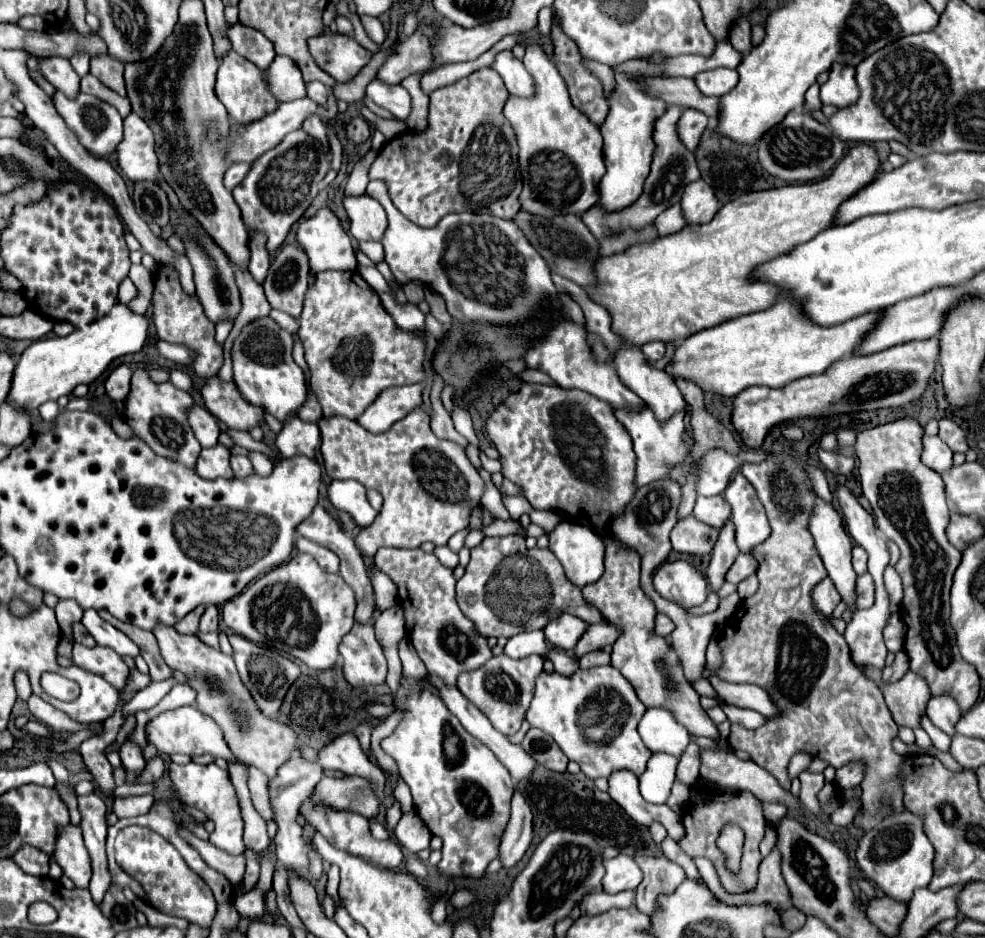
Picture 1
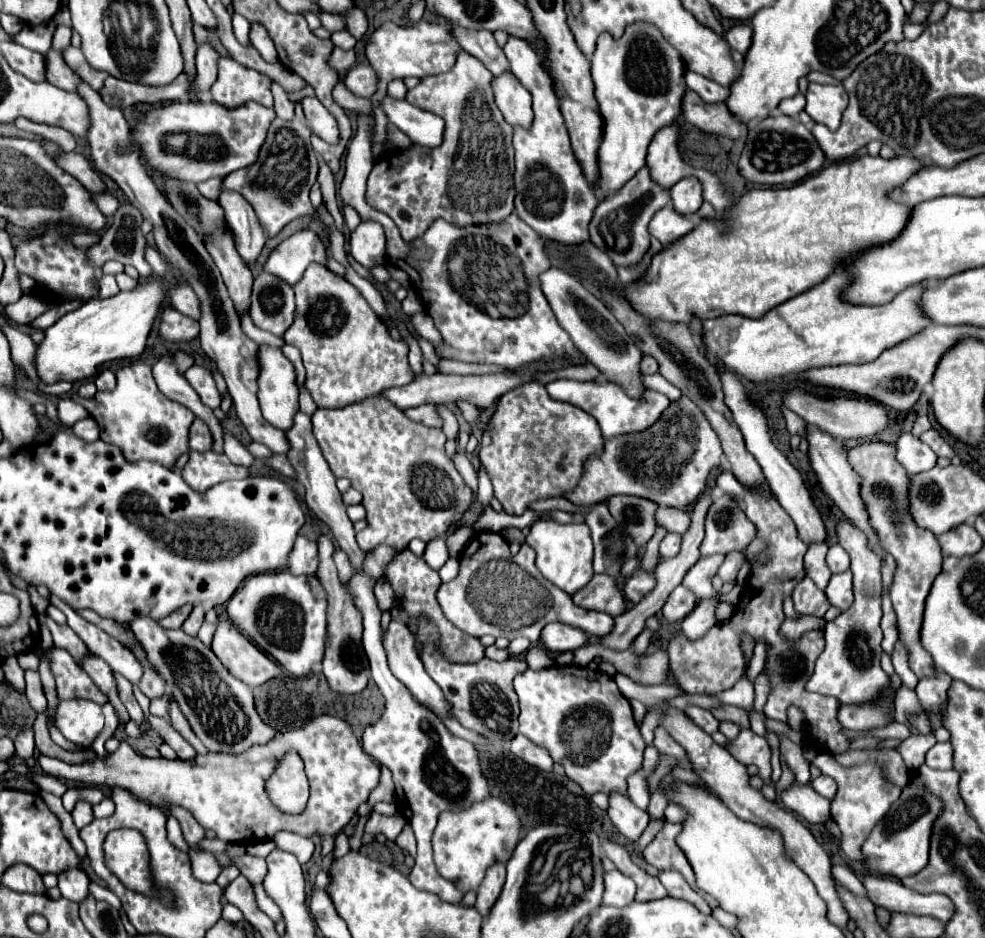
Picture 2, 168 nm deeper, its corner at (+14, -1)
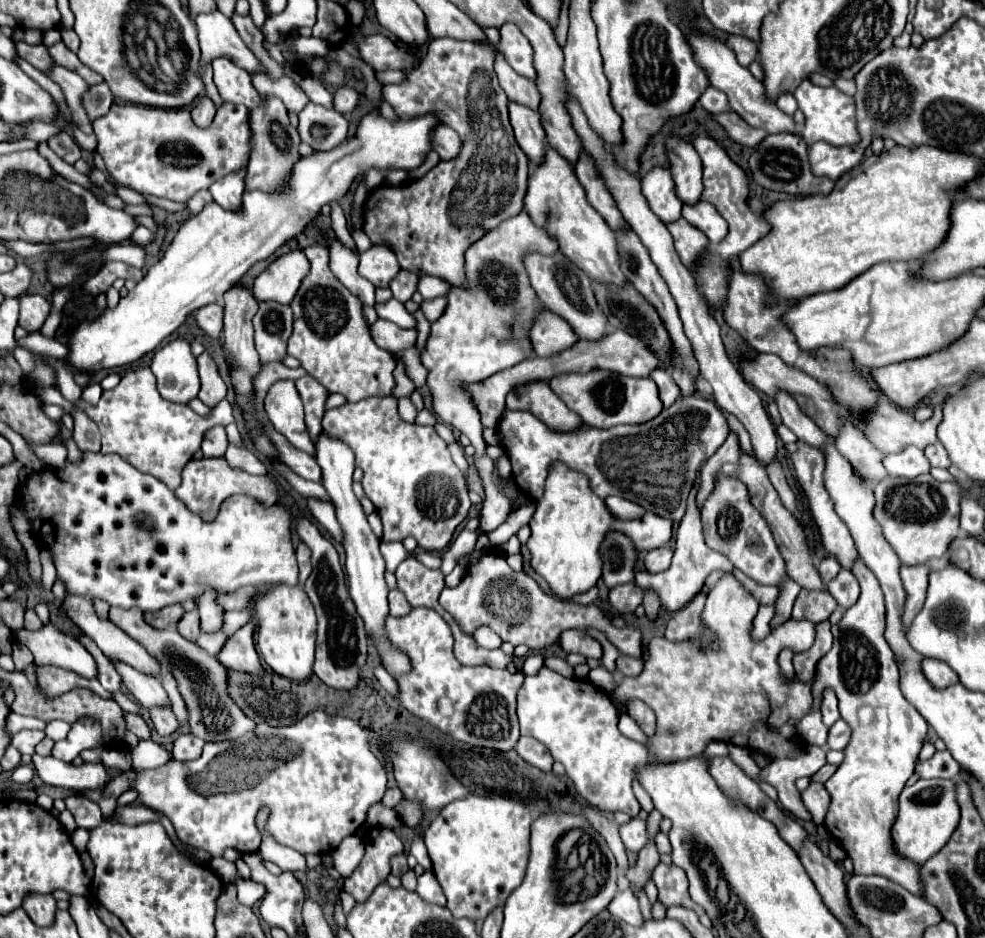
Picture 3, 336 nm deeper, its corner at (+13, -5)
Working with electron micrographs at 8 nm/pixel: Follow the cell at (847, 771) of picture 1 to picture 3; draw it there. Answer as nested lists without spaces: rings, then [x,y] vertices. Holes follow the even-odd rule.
[[[812,781],[812,783],[808,785],[808,789],[804,789],[804,791],[800,793],[800,797],[802,797],[804,807],[806,807],[808,813],[812,815],[812,821],[814,821],[816,825],[822,825],[822,823],[824,823],[824,817],[826,817],[826,811],[828,811],[828,805],[830,805],[830,795],[828,795],[828,791],[824,789],[824,785]]]

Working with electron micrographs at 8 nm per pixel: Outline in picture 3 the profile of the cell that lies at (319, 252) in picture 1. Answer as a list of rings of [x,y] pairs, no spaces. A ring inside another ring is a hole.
[[[290,251],[268,265],[254,281],[252,295],[258,303],[278,301],[288,305],[296,295],[302,279],[310,271],[310,263],[302,251]]]

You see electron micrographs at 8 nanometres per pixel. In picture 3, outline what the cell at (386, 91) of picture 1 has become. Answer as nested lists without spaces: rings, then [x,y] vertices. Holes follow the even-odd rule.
[[[438,125],[432,133],[432,149],[444,159],[450,161],[454,157],[460,155],[462,149],[462,139],[458,137],[458,133],[454,129],[450,129],[448,125]]]

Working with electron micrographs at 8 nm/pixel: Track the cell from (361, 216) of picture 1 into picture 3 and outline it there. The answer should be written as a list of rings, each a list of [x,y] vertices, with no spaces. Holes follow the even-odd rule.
[[[376,245],[370,247],[366,253],[360,253],[358,273],[376,287],[388,287],[390,281],[398,275],[398,271],[400,265],[396,255],[384,245]]]

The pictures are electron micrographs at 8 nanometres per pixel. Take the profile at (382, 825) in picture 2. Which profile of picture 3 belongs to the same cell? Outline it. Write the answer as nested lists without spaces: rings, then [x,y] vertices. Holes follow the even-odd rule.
[[[372,829],[366,837],[366,855],[364,859],[360,861],[360,865],[354,869],[354,873],[350,877],[346,877],[346,883],[344,883],[344,891],[350,893],[354,897],[356,903],[360,901],[366,901],[370,897],[370,893],[376,889],[376,885],[384,883],[386,877],[390,875],[392,867],[390,866],[390,858],[398,853],[404,851],[404,845],[393,829]]]

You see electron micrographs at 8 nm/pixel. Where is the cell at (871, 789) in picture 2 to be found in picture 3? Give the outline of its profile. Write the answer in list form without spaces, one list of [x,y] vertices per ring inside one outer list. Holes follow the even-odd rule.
[[[856,561],[852,573],[860,583],[860,597],[856,605],[846,609],[844,617],[832,625],[834,647],[818,661],[812,685],[812,707],[820,703],[826,687],[834,689],[840,703],[840,715],[852,729],[850,743],[844,749],[844,761],[824,783],[830,793],[830,809],[824,825],[828,833],[832,833],[832,839],[836,839],[852,859],[854,873],[882,875],[910,893],[922,895],[920,865],[894,853],[890,829],[894,817],[898,817],[898,793],[902,793],[906,781],[914,773],[928,725],[900,691],[898,665],[884,639],[886,609],[880,585],[862,561]]]

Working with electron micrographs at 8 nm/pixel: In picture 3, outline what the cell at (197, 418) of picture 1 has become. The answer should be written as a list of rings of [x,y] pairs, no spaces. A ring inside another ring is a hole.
[[[212,427],[202,441],[202,453],[204,457],[224,457],[228,447],[228,437],[224,427]]]

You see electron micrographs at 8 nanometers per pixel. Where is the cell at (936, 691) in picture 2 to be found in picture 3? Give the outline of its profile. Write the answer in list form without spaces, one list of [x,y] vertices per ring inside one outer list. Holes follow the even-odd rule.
[[[924,659],[922,669],[924,669],[926,679],[928,679],[934,687],[938,687],[938,689],[946,689],[946,687],[958,683],[958,675],[956,675],[954,669],[950,669],[950,665],[946,665],[944,661]]]

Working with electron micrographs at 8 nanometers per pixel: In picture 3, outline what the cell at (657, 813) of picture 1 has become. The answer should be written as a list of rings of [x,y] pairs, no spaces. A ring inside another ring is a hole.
[[[636,817],[636,819],[632,819],[628,825],[622,825],[622,827],[620,827],[620,837],[622,837],[624,847],[626,847],[628,851],[638,853],[638,851],[646,845],[646,841],[648,841],[646,821],[642,821],[642,819]]]

